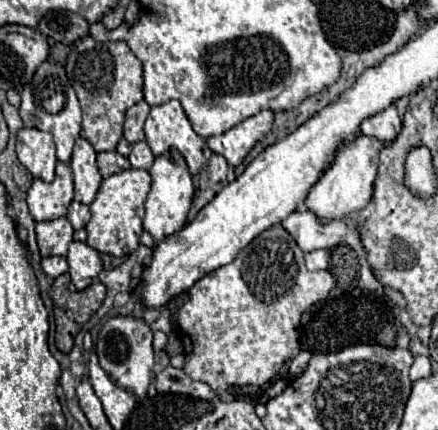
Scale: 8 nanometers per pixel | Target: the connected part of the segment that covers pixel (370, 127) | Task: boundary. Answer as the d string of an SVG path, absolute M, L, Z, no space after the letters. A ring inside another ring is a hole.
M395 105L393 107L387 107L385 111L369 117L369 119L365 119L361 123L361 133L363 135L369 135L369 137L375 137L381 143L395 141L397 135L401 133L401 129L403 129L403 121L397 115Z

